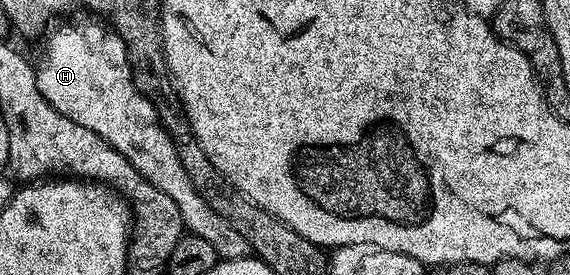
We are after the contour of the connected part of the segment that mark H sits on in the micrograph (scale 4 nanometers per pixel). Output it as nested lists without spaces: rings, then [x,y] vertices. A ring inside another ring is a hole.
[[[68,23],[60,27],[52,36],[47,36],[48,44],[44,47],[44,56],[40,59],[40,72],[36,75],[36,87],[45,104],[58,114],[64,115],[72,122],[85,126],[104,139],[118,153],[122,153],[131,161],[141,174],[143,180],[160,191],[169,199],[171,206],[180,213],[180,220],[185,228],[199,239],[204,239],[217,256],[229,259],[249,258],[248,240],[241,235],[240,230],[229,223],[209,200],[201,195],[195,183],[188,176],[188,168],[184,165],[181,148],[175,139],[168,134],[168,128],[162,122],[155,103],[147,95],[138,90],[134,82],[134,72],[130,66],[128,49],[123,39],[115,30],[103,27],[100,23]]]

